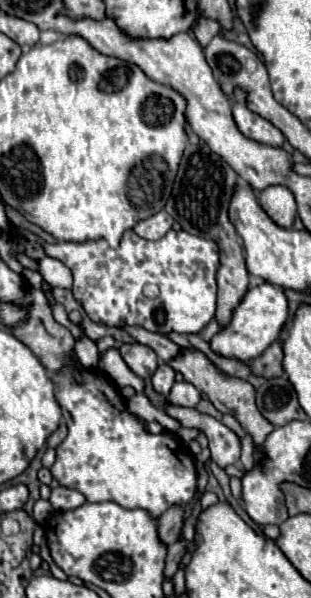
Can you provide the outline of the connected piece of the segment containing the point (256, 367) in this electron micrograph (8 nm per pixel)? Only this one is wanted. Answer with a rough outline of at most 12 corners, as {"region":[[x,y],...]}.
{"region":[[282,343],[250,361],[252,375],[282,377]]}

